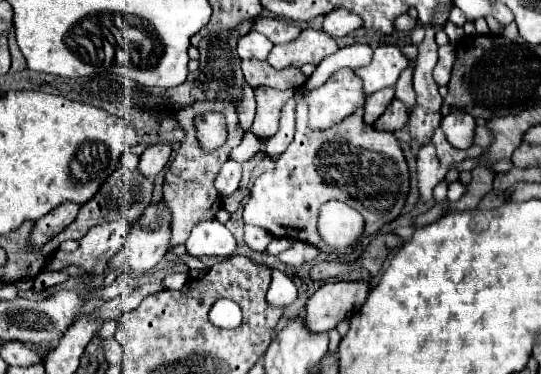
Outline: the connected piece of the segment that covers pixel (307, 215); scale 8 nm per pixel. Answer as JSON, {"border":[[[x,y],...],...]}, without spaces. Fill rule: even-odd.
{"border":[[[307,101],[297,103],[297,129],[295,139],[277,159],[273,173],[263,173],[251,187],[251,199],[245,205],[243,219],[247,225],[267,229],[275,237],[289,237],[311,243],[323,251],[331,249],[317,233],[319,207],[327,201],[343,201],[365,219],[363,237],[347,249],[331,249],[339,257],[351,257],[363,239],[375,235],[385,223],[397,219],[405,207],[409,193],[409,167],[393,133],[377,131],[363,125],[363,109],[345,117],[331,129],[307,127]]]}

